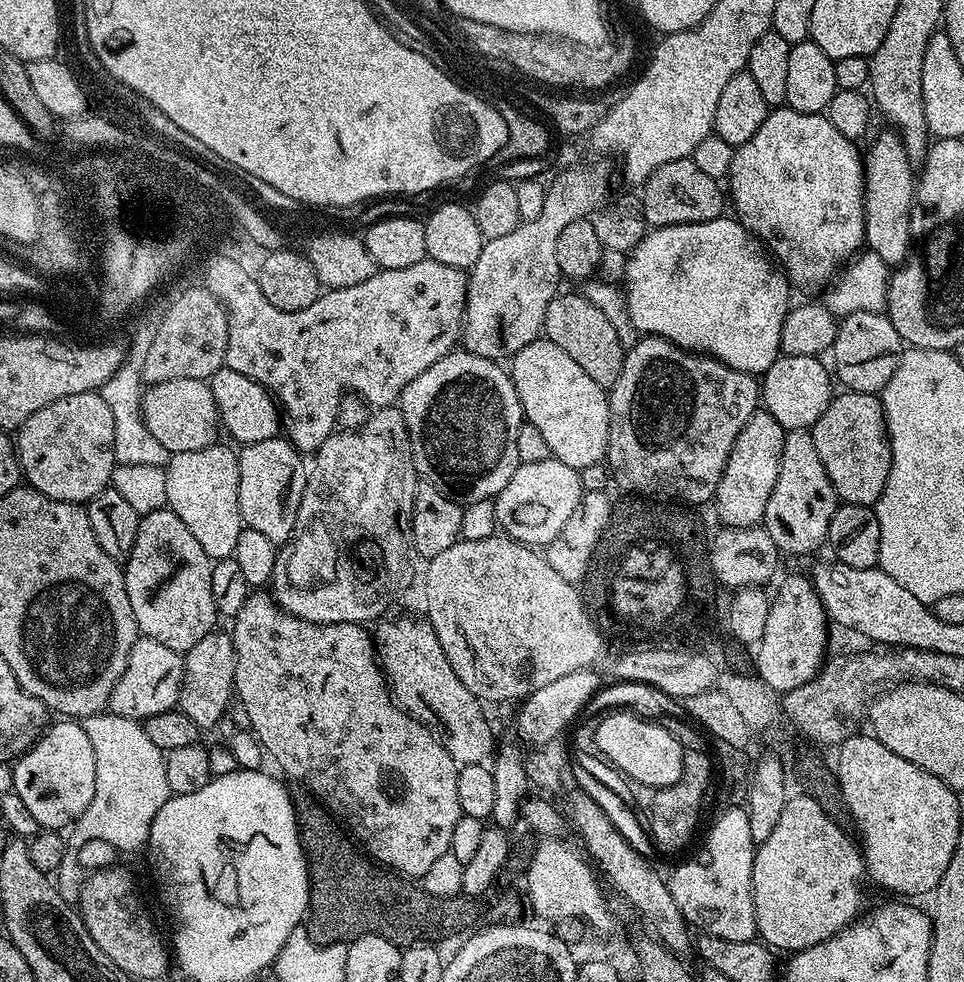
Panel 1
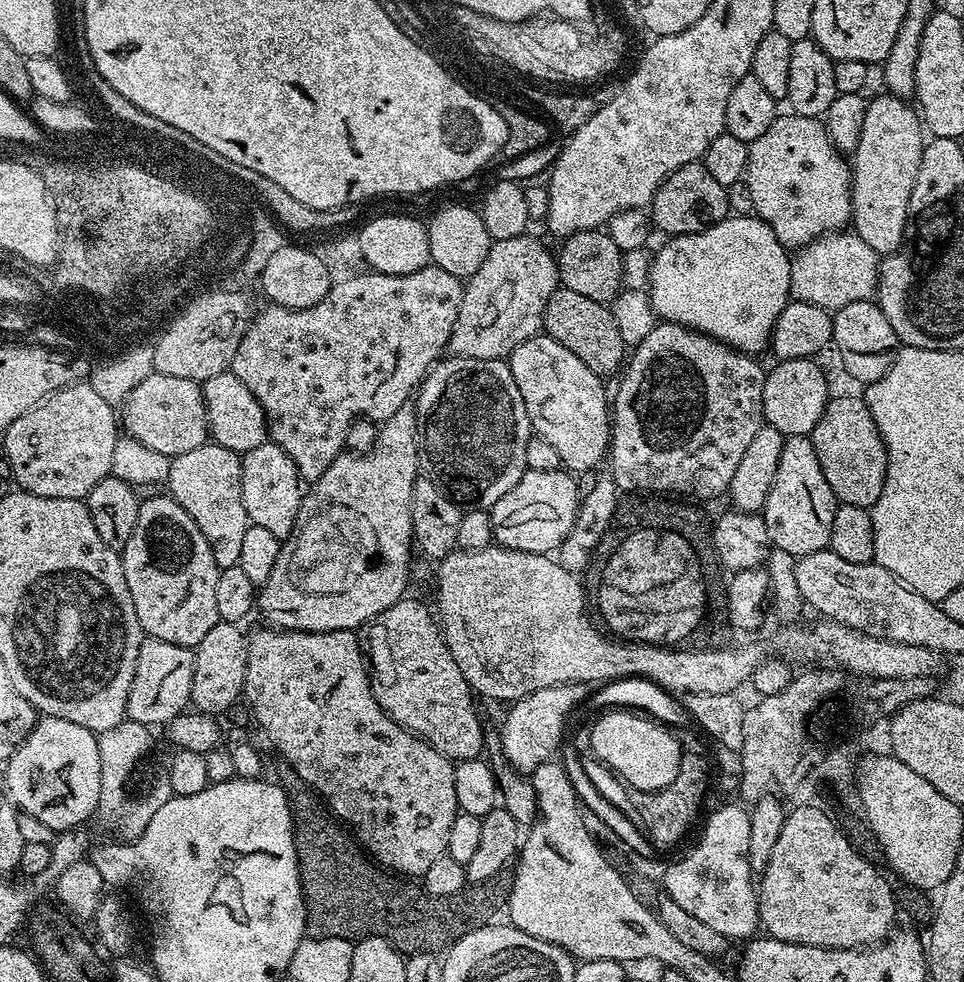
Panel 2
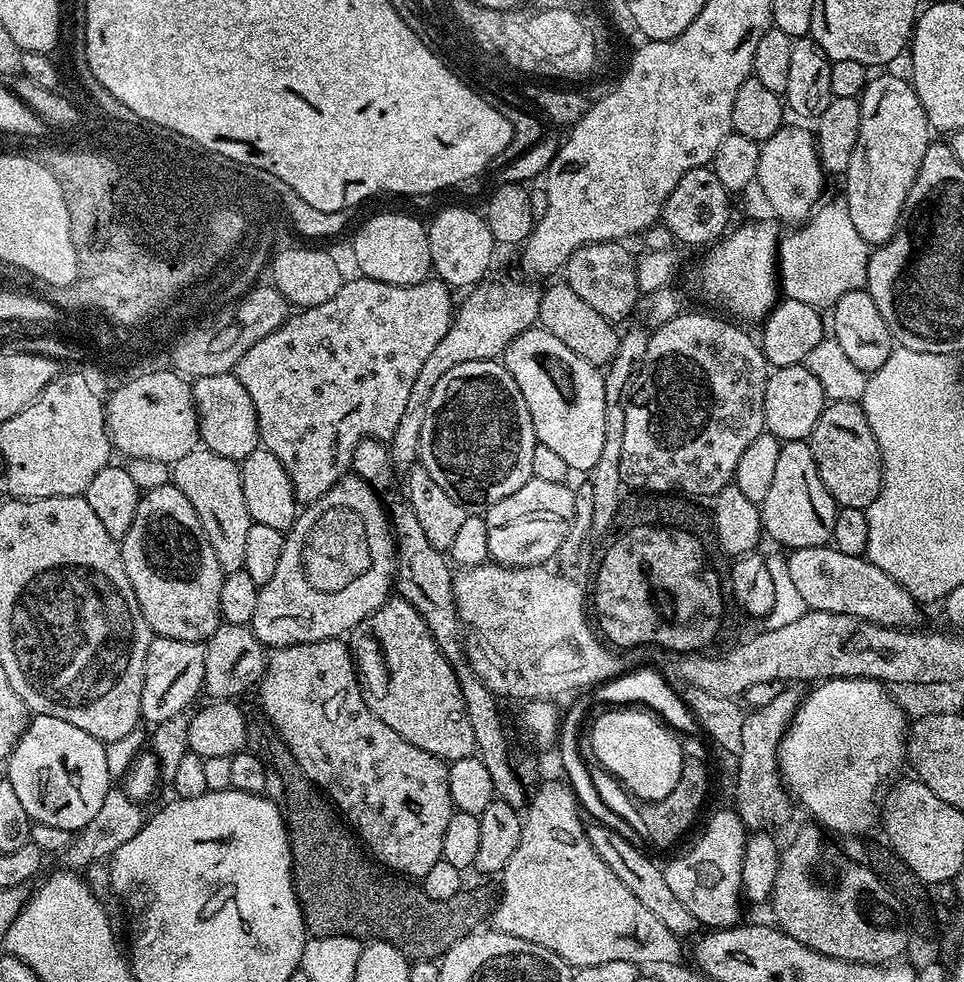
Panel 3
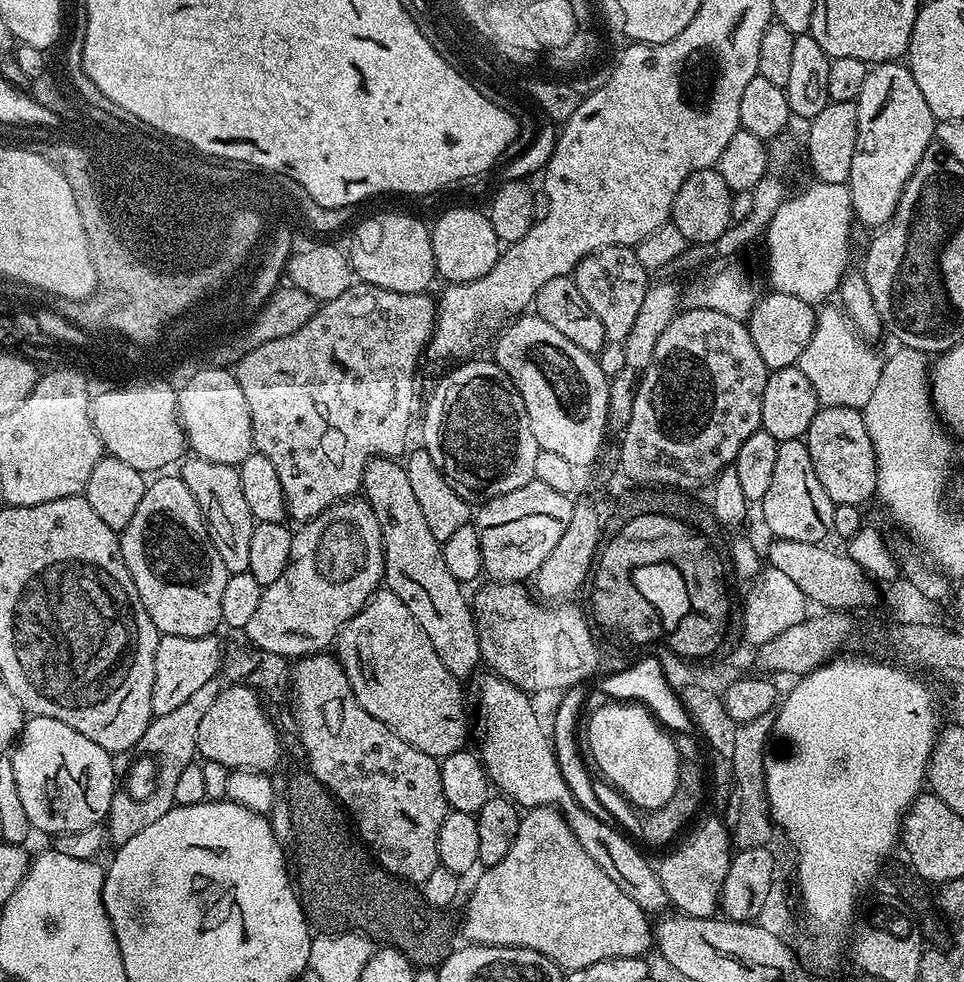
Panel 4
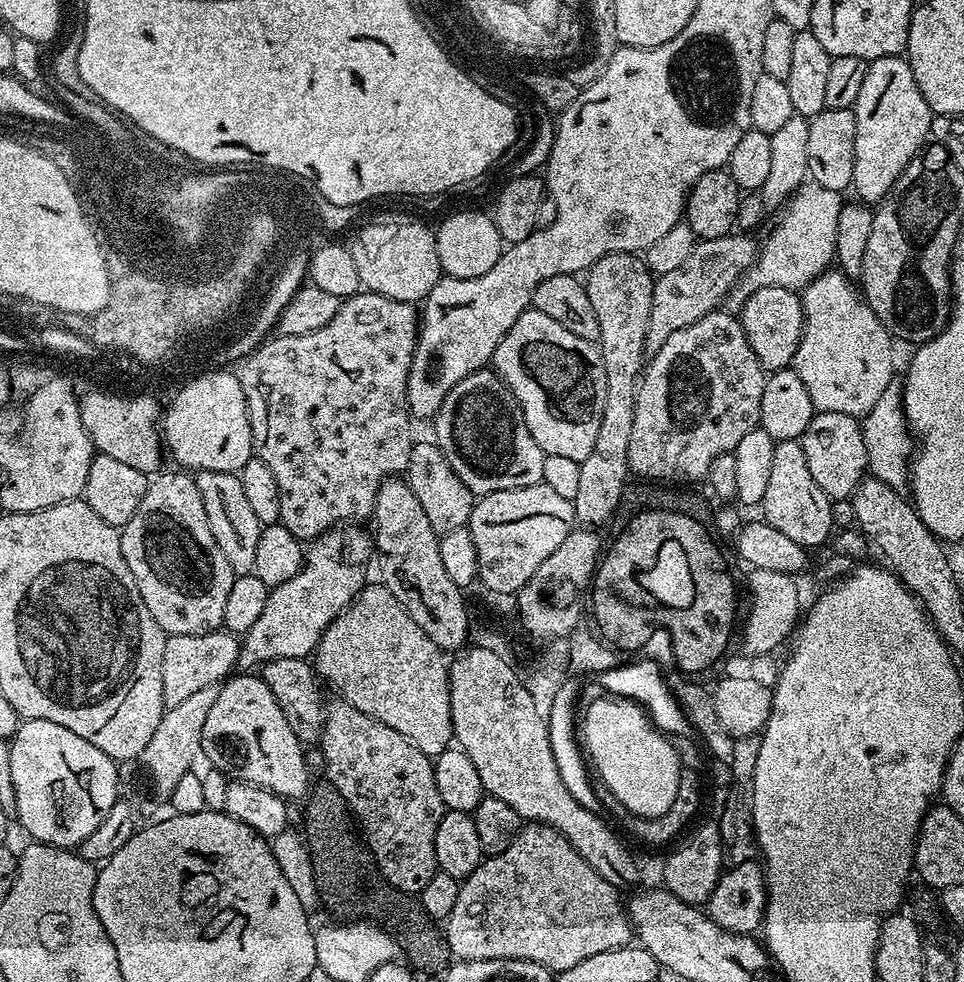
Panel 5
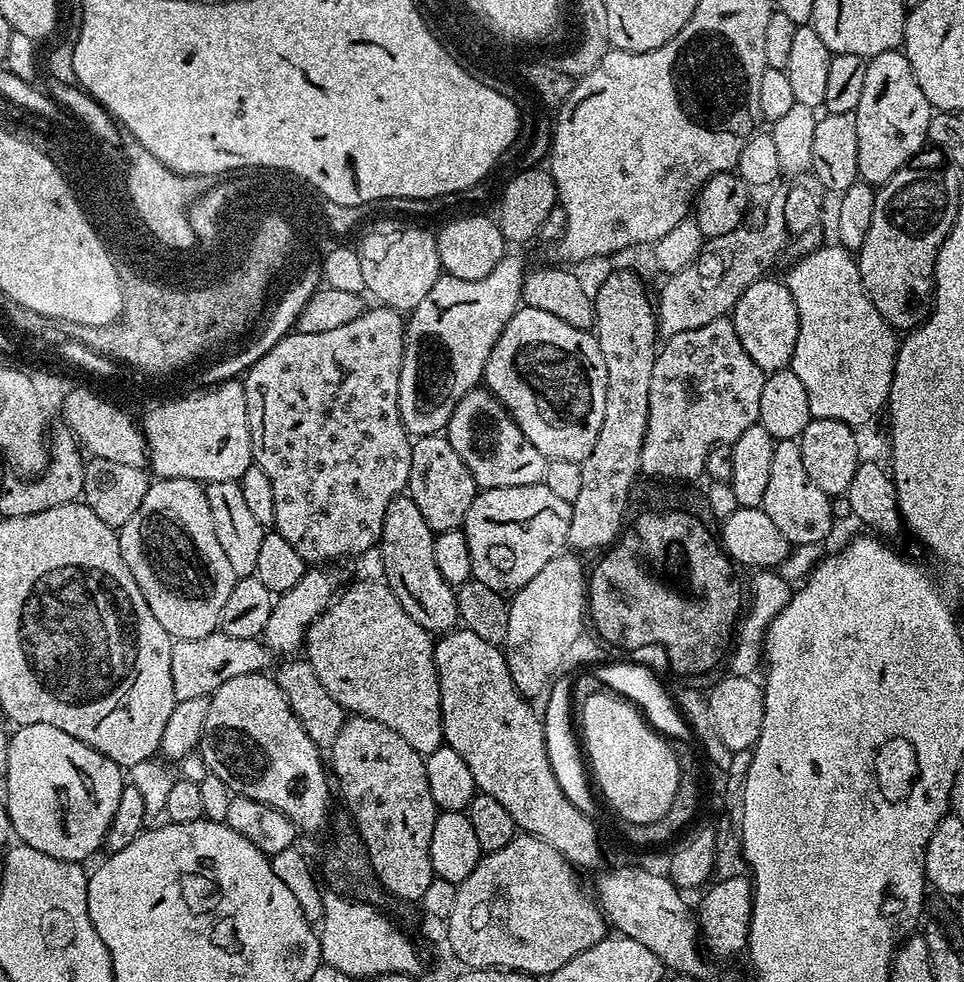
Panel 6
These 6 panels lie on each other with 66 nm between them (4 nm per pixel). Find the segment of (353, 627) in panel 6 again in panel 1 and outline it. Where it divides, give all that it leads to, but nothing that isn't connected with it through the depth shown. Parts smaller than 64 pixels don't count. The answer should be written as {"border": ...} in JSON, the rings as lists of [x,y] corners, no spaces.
{"border":[[[416,616],[388,619],[381,619],[375,625],[374,643],[393,700],[406,715],[413,716],[436,734],[457,765],[485,763],[494,752],[492,728],[484,717],[485,705],[470,694],[470,690],[462,686],[462,678],[454,674],[454,666],[450,666],[450,658],[446,658],[446,650],[442,650],[432,623]]]}

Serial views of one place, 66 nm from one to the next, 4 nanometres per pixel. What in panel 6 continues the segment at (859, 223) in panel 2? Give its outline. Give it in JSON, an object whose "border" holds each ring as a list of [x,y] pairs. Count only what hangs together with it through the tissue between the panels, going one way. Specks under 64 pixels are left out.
{"border":[[[903,51],[883,52],[871,57],[865,63],[866,82],[862,82],[862,98],[858,98],[858,106],[854,113],[858,126],[858,170],[859,179],[871,186],[886,183],[898,170],[909,167],[912,160],[928,144],[928,127],[933,114],[933,106],[922,94],[922,86],[918,86],[918,78],[914,78],[914,70],[910,70],[910,62]]]}

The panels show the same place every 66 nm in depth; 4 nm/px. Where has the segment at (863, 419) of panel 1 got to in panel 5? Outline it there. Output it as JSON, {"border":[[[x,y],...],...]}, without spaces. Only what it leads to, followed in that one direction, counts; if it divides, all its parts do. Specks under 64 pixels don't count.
{"border":[[[816,412],[799,441],[802,454],[806,454],[806,466],[810,469],[810,475],[814,477],[814,482],[818,482],[818,486],[822,486],[829,500],[849,499],[869,471],[861,421],[846,414]]]}

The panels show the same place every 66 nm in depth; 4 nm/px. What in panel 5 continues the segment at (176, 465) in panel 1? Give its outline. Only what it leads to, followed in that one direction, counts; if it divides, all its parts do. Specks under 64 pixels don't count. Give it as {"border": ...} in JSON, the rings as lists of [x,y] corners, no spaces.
{"border":[[[206,470],[196,472],[194,479],[198,486],[198,494],[202,494],[202,506],[206,506],[210,534],[214,534],[214,542],[218,542],[218,550],[226,554],[226,562],[230,562],[233,577],[251,576],[254,570],[254,557],[258,551],[258,534],[262,525],[246,499],[239,475],[234,472]]]}

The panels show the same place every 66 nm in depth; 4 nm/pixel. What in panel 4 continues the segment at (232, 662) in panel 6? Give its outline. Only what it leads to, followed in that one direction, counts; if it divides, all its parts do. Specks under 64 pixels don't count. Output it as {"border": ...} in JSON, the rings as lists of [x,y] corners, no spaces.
{"border":[[[162,634],[154,656],[154,689],[151,706],[155,715],[171,712],[191,697],[199,687],[218,676],[222,668],[222,647],[219,635],[202,638],[182,638],[181,635]]]}

